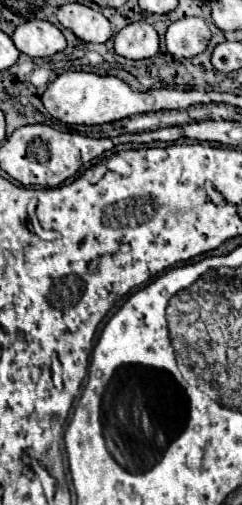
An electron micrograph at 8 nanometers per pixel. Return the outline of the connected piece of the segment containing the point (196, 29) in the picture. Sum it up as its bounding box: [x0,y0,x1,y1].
[167,18,211,58]

